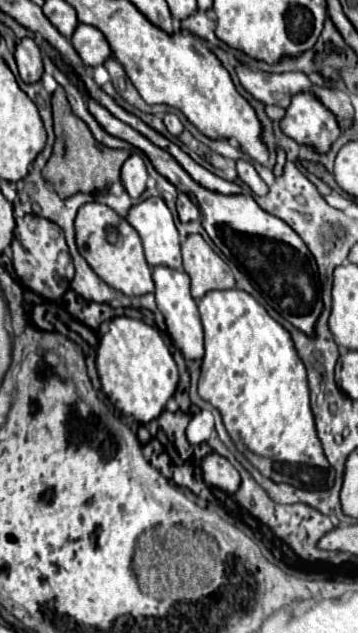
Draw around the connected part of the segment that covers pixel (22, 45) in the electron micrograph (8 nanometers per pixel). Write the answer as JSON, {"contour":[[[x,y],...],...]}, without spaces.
{"contour":[[[24,37],[18,45],[16,45],[16,63],[18,63],[18,71],[22,81],[26,83],[36,83],[40,81],[44,69],[42,69],[42,51],[40,47],[34,43],[34,39]]]}

